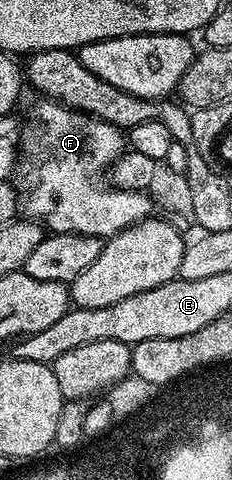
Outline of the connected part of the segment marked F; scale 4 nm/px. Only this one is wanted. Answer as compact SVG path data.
M42 98L38 102L34 108L38 136L30 140L30 160L34 165L16 176L17 207L21 215L41 222L51 233L79 232L103 238L151 219L150 211L155 211L156 205L145 191L126 191L101 180L112 162L124 152L120 129L100 117L74 111L52 99Z

